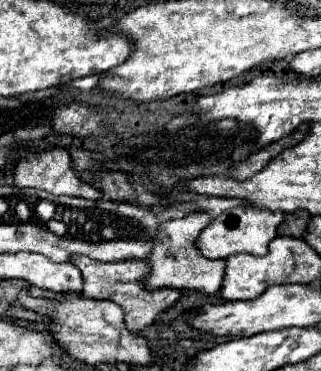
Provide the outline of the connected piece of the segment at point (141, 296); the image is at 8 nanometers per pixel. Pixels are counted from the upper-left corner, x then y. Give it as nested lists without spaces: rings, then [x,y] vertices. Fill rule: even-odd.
[[[72,258],[72,262],[82,270],[84,278],[84,290],[82,296],[96,298],[96,300],[112,300],[122,306],[126,328],[132,332],[144,330],[144,326],[150,326],[160,314],[164,314],[170,306],[174,306],[182,292],[174,288],[162,288],[162,290],[146,290],[146,278],[150,274],[148,262],[140,260],[124,260],[124,262],[96,262],[92,258]]]

